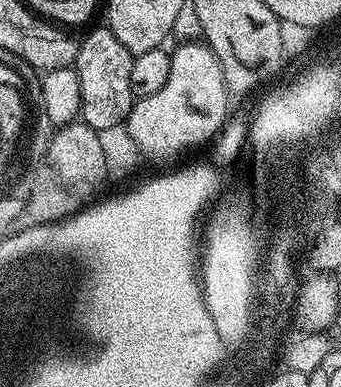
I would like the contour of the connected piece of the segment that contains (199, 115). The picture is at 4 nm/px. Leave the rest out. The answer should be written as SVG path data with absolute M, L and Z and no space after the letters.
M200 40L190 45L181 45L171 53L171 75L167 75L167 83L155 95L136 98L133 110L129 113L127 130L137 145L137 151L142 158L150 157L153 161L165 161L184 149L197 149L200 145L208 146L222 132L220 119L224 113L224 93L221 82L223 71L219 67L219 59L209 50L209 46Z

